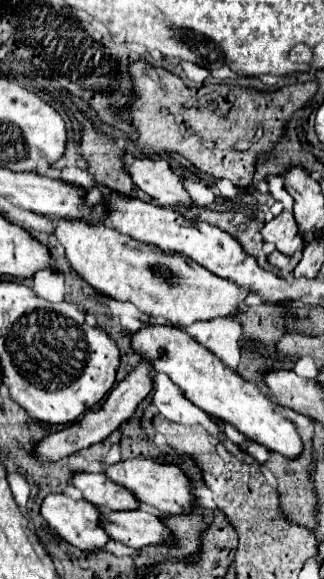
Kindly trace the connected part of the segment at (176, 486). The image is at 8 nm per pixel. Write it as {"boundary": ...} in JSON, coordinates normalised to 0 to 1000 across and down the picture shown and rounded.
{"boundary":[[[407,791],[407,794],[377,794],[364,801],[346,801],[346,805],[315,798],[315,815],[346,832],[395,843],[432,867],[488,877],[500,888],[562,888],[562,884],[580,884],[586,874],[599,870],[593,832],[537,801],[500,801],[469,791]]]}

